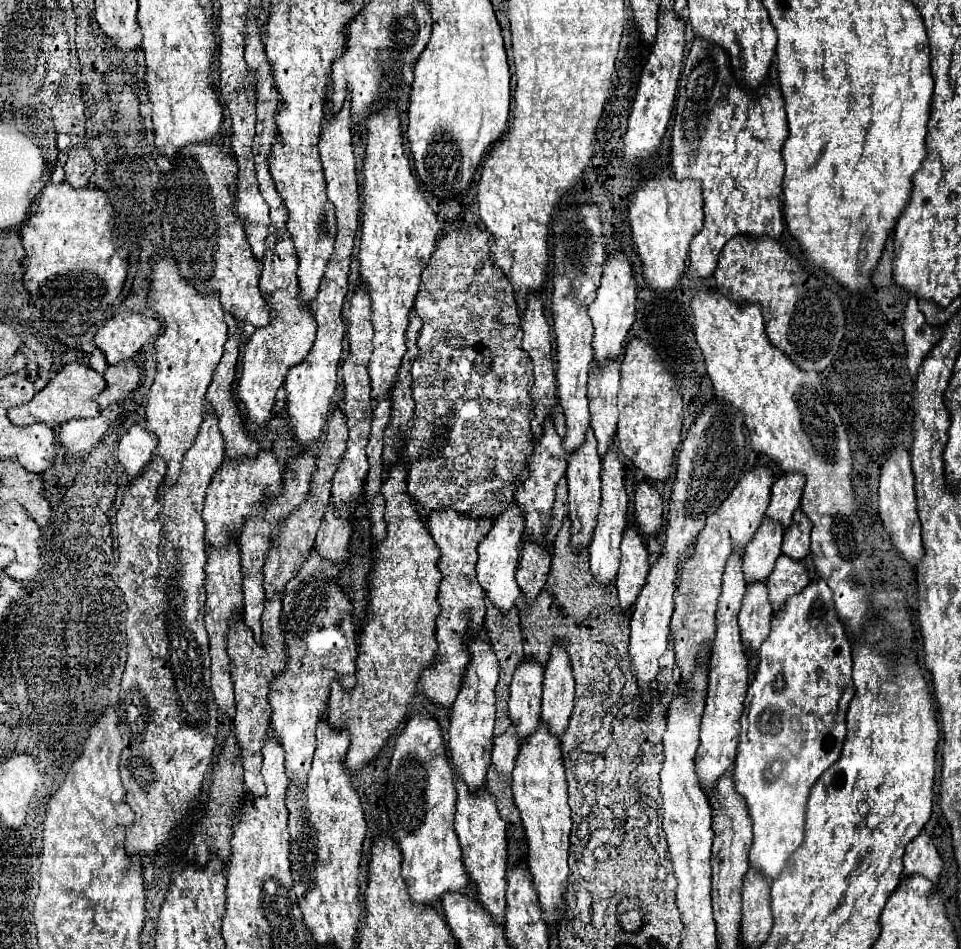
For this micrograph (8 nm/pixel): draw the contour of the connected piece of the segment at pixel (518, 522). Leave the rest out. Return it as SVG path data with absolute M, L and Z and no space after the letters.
M510 504L504 512L500 512L496 516L490 532L478 544L478 562L476 562L478 582L484 588L484 592L488 594L488 598L500 610L510 610L514 606L516 598L520 596L520 588L514 580L514 574L518 568L518 558L520 558L518 546L522 542L522 534L524 534L524 514L518 504Z

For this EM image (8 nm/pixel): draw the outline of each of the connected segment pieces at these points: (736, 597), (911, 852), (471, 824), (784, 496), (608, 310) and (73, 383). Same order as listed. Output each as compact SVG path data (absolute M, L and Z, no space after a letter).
M736 550L728 562L722 576L722 594L718 598L716 610L716 636L712 642L710 654L710 674L708 674L708 696L706 708L702 714L700 726L700 748L696 754L696 774L700 786L710 792L714 782L734 766L736 748L738 748L738 734L740 734L740 714L744 708L746 688L748 688L748 662L744 654L744 646L740 640L738 628L738 612L742 604L742 596L746 592L746 580L742 572L742 554Z
M920 832L908 846L904 854L904 876L922 874L932 882L938 882L942 870L942 860L938 856L932 838L926 832Z
M456 776L456 790L458 790L458 802L456 802L456 832L462 848L462 860L468 870L468 876L476 882L480 904L496 918L498 924L504 926L504 908L506 908L506 822L500 818L496 802L486 786L482 786L476 792L470 792L466 782Z
M800 472L782 474L772 486L772 498L766 516L780 522L782 526L790 526L792 514L800 506L802 488L804 488L804 474Z
M612 250L604 262L604 274L602 274L602 284L598 288L596 300L590 304L588 310L592 324L594 324L594 358L604 364L616 356L622 354L622 344L624 338L634 324L634 314L636 314L636 282L632 274L632 264L624 252Z
M72 362L72 364L64 366L54 376L54 380L48 382L48 386L44 390L36 392L36 396L30 402L10 408L8 418L16 426L30 426L34 422L44 422L50 427L54 427L54 424L62 425L72 418L94 418L96 414L100 414L100 408L96 406L92 396L98 394L100 390L104 390L104 386L106 386L106 382L96 370L92 370L84 364Z

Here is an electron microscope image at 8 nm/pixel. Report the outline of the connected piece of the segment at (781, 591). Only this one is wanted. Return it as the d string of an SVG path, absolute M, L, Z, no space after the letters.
M780 554L772 574L768 576L768 594L774 612L786 602L790 594L798 594L808 586L808 570L802 560L792 560L786 554Z

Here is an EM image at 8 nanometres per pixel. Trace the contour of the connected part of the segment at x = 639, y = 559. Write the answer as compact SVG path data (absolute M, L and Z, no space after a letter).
M636 524L624 530L620 552L622 556L620 556L620 570L616 576L616 588L618 588L620 606L628 610L636 602L650 570L646 542L640 536L640 530Z

